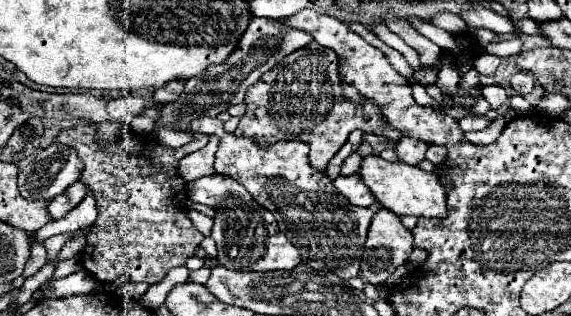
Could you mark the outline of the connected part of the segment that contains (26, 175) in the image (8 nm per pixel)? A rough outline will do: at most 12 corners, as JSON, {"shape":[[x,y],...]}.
{"shape":[[51,144],[21,172],[19,192],[51,200],[83,174],[75,148]]}

